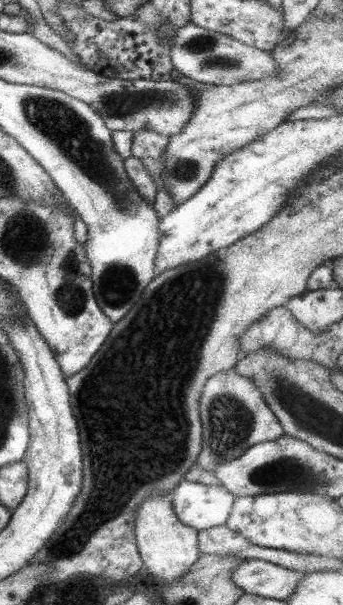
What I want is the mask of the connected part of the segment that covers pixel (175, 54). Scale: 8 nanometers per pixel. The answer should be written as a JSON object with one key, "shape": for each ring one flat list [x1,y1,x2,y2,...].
{"shape":[[190,20,175,28,170,39,169,59,181,76,213,85,234,86,277,74,277,63,271,59,269,51,246,46,225,34,199,27]]}

